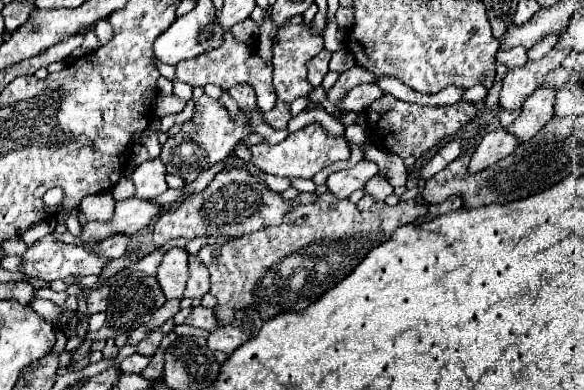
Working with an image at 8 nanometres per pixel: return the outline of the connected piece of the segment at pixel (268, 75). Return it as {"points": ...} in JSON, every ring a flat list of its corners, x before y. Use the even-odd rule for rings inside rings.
{"points":[[226,33,226,41,222,47,212,49,208,53,202,53,194,59,186,59,178,63,178,79,192,85,192,87,204,87,208,83,222,87,224,91,228,91,230,87,234,87,236,83,250,83,256,91,257,105,259,109,267,113,275,105,277,96,272,83,272,67,264,65,260,55,256,53,258,49,254,45,244,45,240,41,236,41,232,37,232,33]]}

